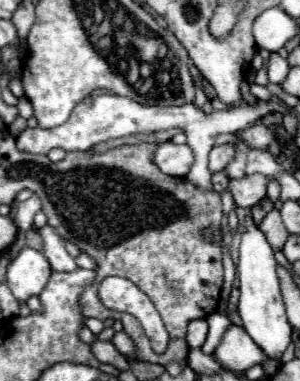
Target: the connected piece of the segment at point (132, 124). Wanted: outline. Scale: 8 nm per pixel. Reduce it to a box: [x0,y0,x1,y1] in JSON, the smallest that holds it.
[16,95,284,191]

